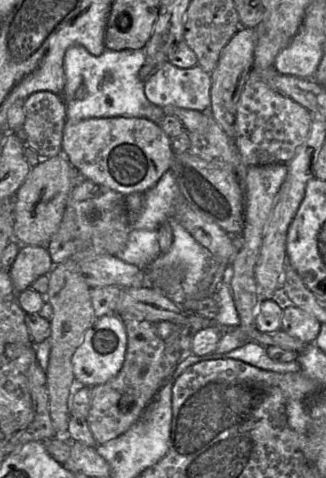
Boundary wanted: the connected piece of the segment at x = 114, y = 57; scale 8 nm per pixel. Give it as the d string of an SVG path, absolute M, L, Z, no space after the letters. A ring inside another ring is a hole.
M82 45L69 47L64 56L66 84L63 91L67 121L119 116L146 118L143 111L152 103L146 97L144 82L139 77L146 58L145 47L121 51L105 49L99 56L92 55ZM82 86L88 91L84 99L77 96L77 91Z

